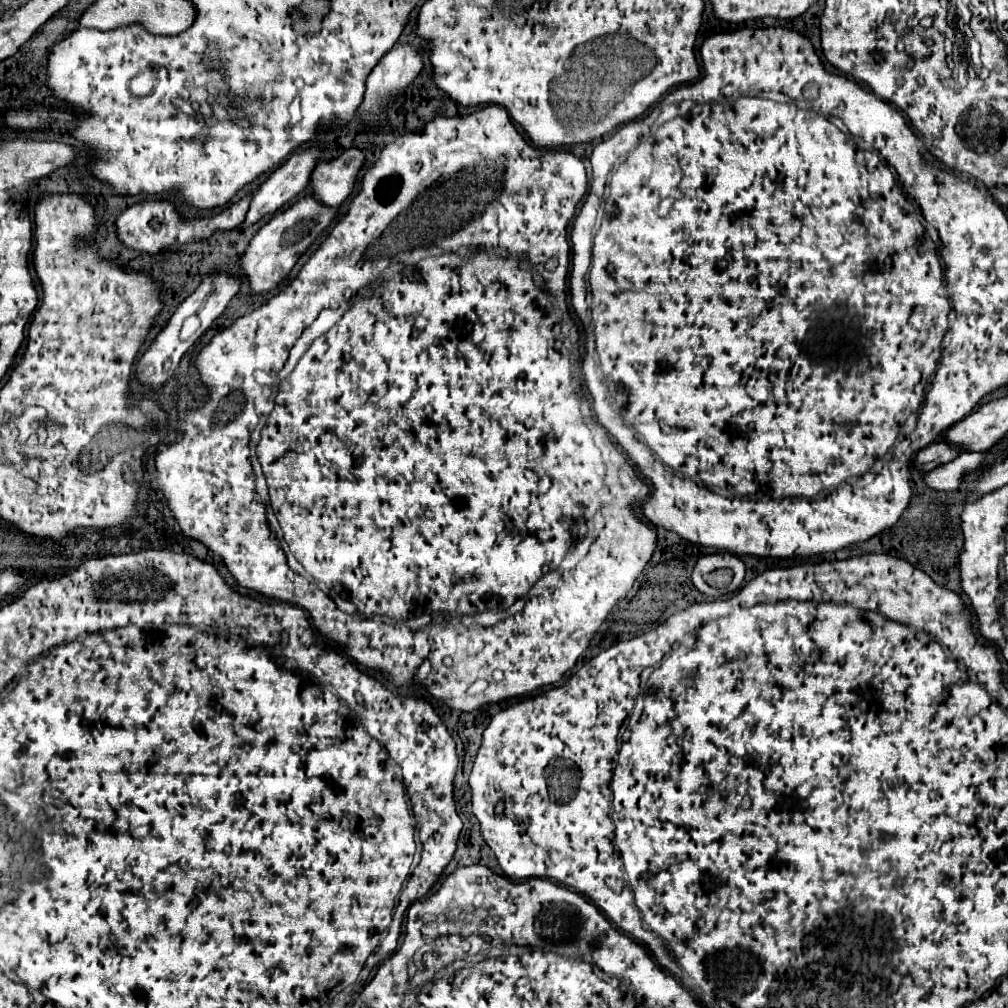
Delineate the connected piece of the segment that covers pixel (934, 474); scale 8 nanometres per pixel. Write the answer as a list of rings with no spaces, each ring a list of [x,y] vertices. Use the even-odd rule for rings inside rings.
[[[982,452],[960,454],[952,462],[942,464],[936,470],[928,472],[924,476],[924,482],[932,490],[956,490],[968,474],[972,474],[972,472],[978,470],[978,466],[980,466],[982,460],[984,460]]]

